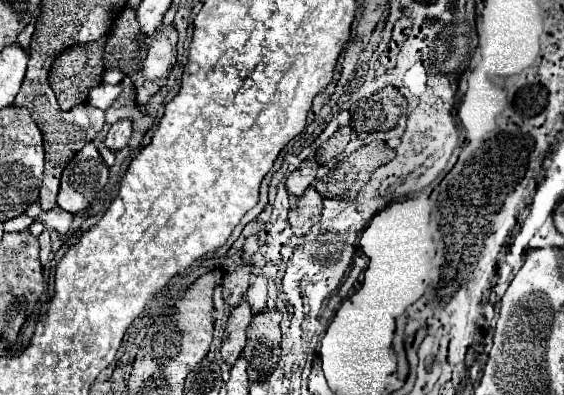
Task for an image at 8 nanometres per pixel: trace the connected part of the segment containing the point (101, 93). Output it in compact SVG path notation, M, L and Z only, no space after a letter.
M100 83L98 87L94 87L88 95L88 103L106 111L108 107L112 107L112 103L118 99L118 95L122 93L122 85L106 85L106 83Z

